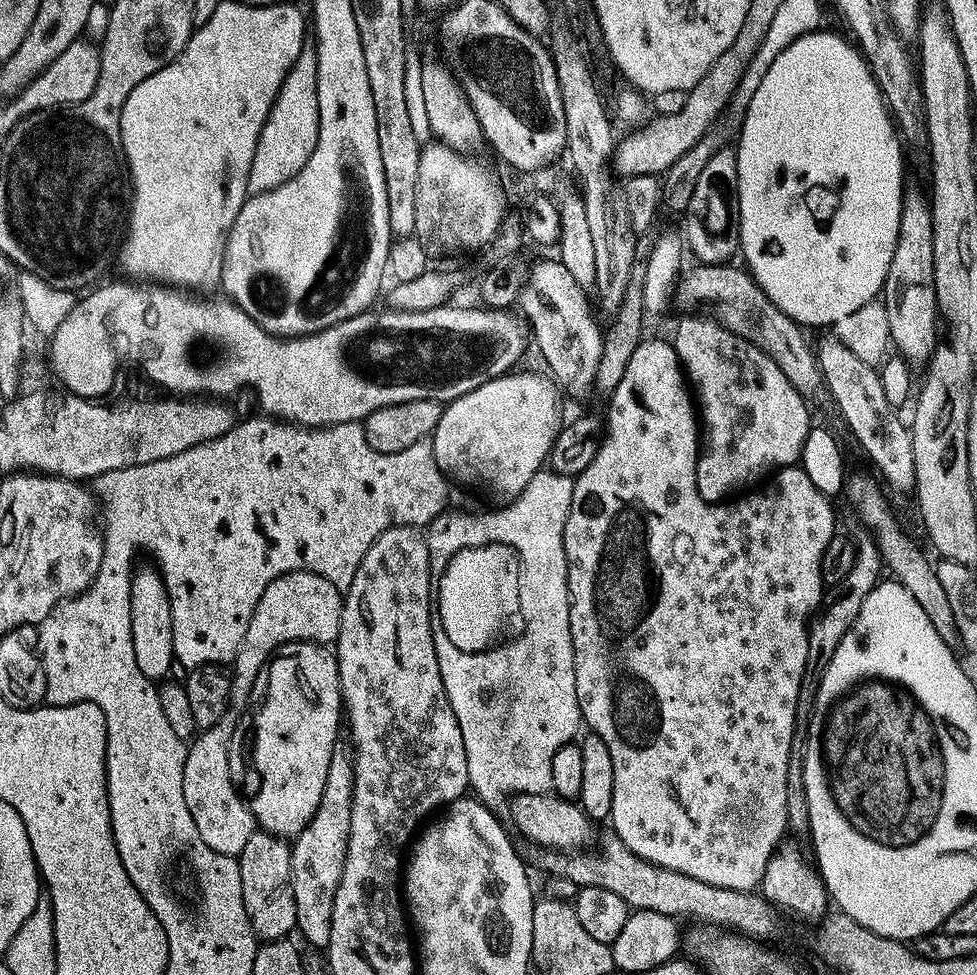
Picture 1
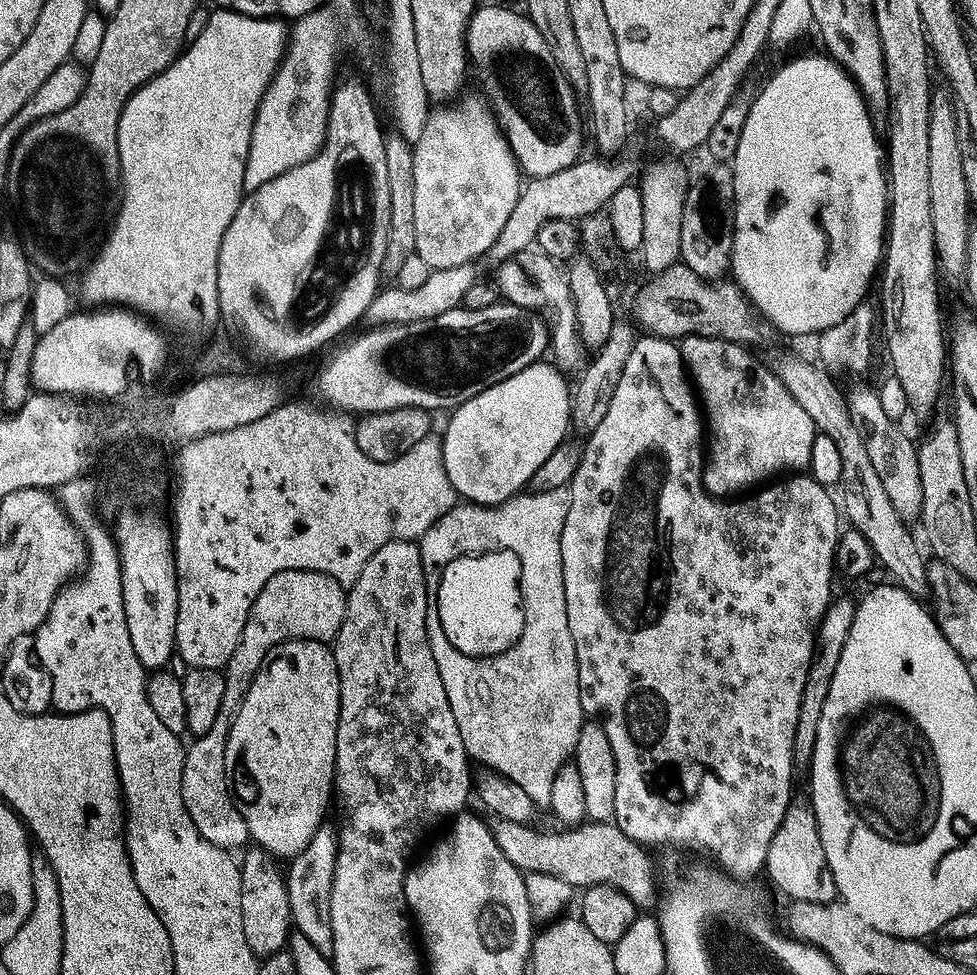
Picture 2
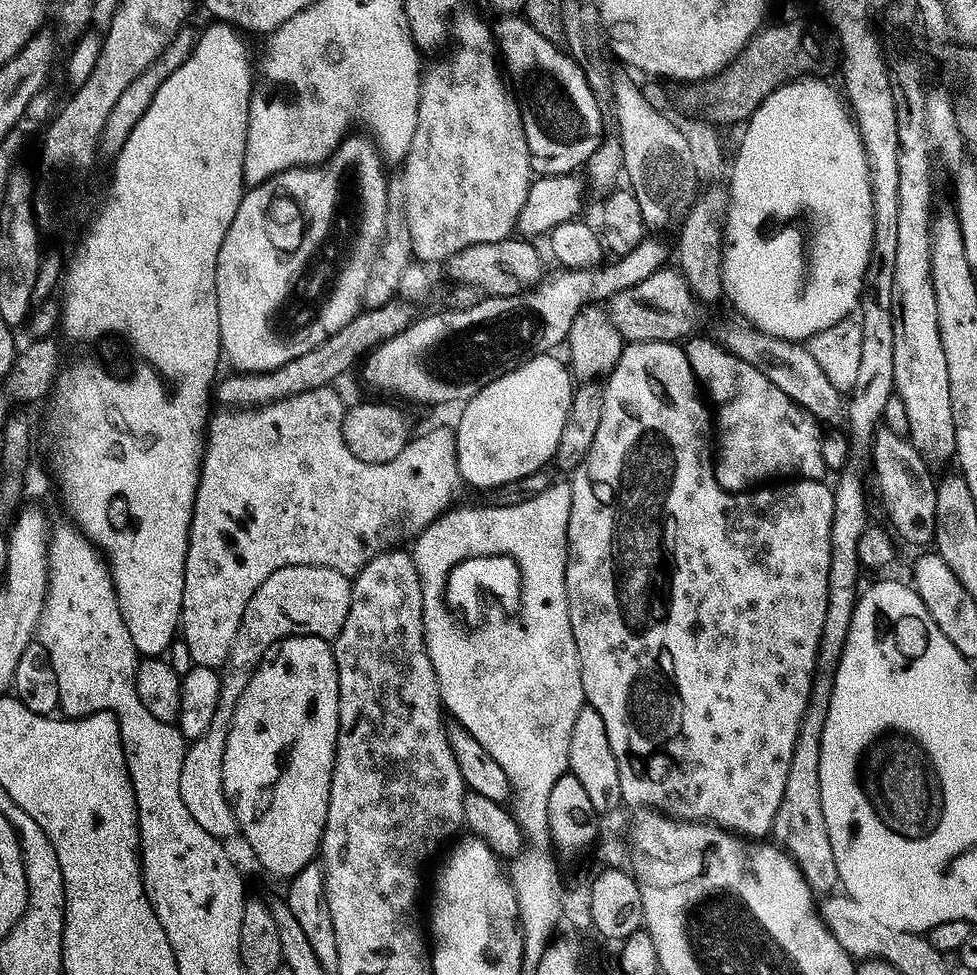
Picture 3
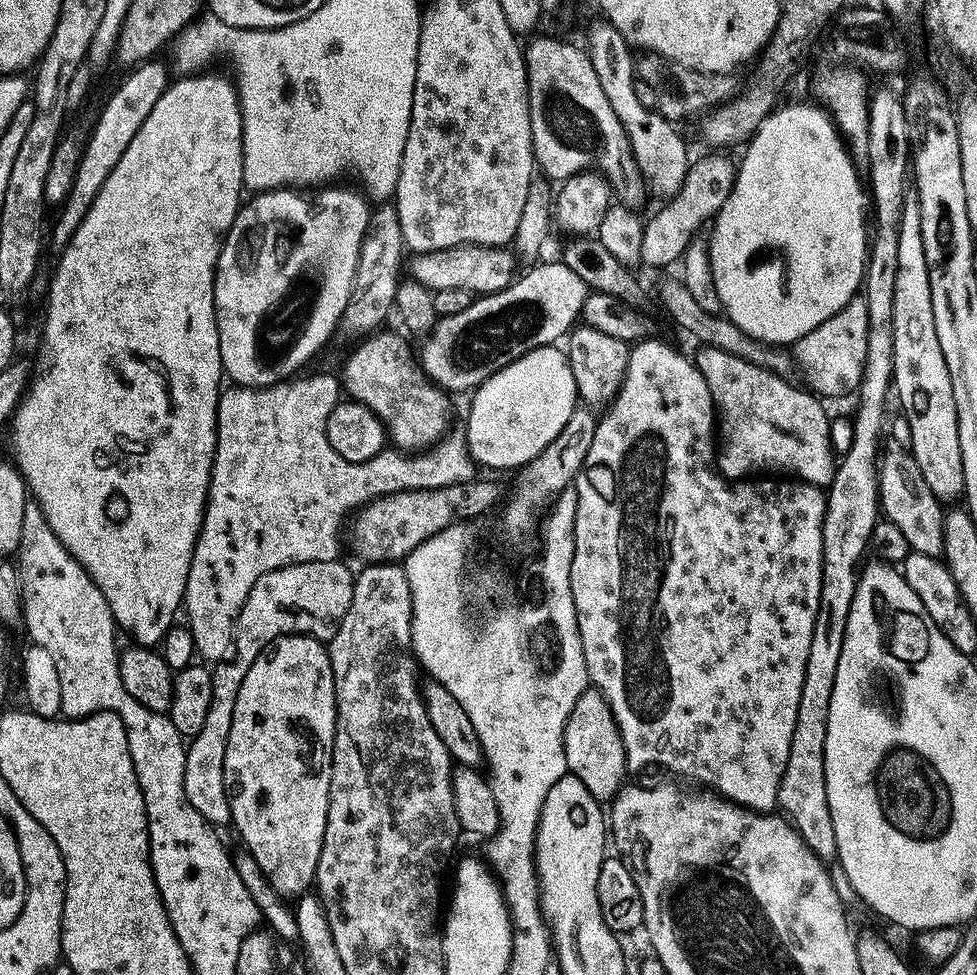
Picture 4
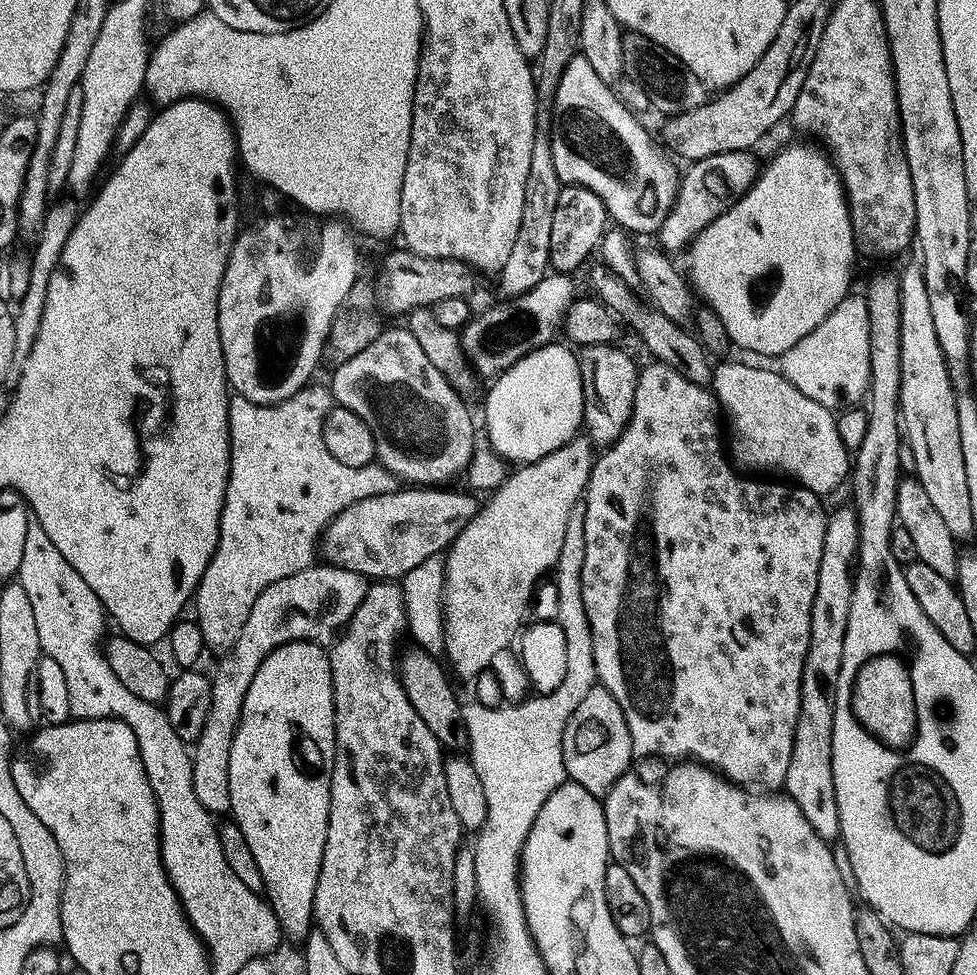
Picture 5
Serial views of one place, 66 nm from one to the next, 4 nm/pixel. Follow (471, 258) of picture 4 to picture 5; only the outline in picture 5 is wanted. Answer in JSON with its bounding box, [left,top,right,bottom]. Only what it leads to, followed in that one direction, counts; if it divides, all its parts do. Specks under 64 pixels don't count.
[375,250,477,314]

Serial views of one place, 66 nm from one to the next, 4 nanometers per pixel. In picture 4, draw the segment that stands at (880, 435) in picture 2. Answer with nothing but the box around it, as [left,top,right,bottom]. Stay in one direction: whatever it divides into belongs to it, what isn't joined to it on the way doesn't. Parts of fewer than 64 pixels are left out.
[878,442,945,557]

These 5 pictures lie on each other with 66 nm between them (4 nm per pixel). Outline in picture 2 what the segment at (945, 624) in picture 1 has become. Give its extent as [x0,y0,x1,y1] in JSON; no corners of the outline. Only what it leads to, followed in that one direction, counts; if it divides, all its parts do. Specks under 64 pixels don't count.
[762,348,929,597]

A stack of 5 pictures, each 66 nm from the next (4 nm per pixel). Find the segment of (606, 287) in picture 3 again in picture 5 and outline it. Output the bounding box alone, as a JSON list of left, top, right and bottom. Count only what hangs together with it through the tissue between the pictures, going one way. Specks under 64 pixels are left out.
[459,151,758,377]

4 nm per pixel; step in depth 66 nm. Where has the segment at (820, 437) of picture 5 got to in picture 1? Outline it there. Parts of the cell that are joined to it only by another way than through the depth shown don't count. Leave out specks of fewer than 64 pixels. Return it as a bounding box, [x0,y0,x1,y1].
[676,314,810,504]

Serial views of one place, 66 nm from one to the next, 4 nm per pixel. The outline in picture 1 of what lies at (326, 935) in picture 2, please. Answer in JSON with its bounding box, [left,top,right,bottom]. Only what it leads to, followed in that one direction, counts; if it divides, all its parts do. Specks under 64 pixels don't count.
[290,795,351,949]

